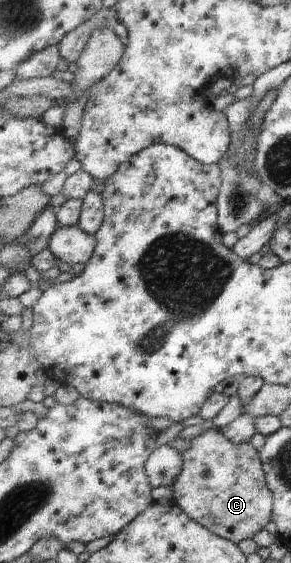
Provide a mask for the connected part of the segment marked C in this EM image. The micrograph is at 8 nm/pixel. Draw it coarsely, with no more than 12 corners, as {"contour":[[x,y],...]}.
{"contour":[[208,429],[182,452],[174,502],[236,544],[274,495],[249,441]]}

